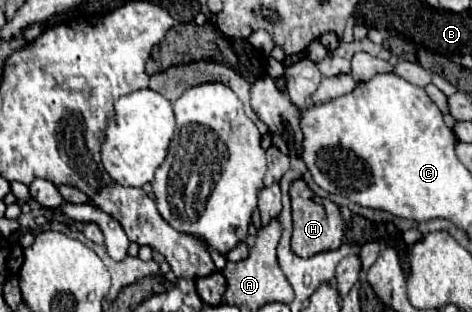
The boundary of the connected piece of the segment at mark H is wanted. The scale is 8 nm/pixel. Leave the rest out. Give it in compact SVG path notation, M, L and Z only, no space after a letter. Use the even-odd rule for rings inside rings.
M295 180L289 194L291 194L291 206L293 206L293 238L291 238L293 252L301 258L309 258L317 252L339 248L343 240L343 216L337 204L313 194L303 180ZM317 202L323 202L323 206Z

